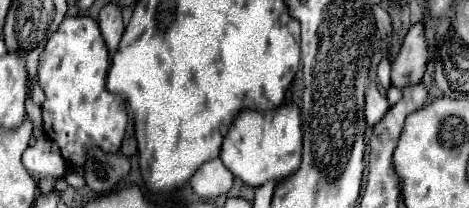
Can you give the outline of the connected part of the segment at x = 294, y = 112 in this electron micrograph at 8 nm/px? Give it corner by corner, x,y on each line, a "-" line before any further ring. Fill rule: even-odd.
280,105
270,111
244,109
232,121
228,135
224,137
220,159
234,177
250,187
260,187
268,179
282,181
300,167
302,157
302,127
300,109
296,105

